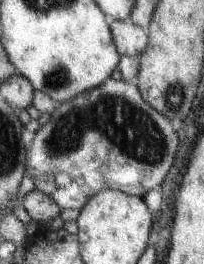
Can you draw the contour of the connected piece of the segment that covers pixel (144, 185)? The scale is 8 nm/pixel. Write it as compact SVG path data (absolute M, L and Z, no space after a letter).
M109 78L104 85L58 104L49 122L40 126L27 144L29 156L25 170L33 178L35 189L51 196L61 208L81 210L100 190L111 189L144 197L165 180L173 166L177 146L179 140L171 122L148 104L139 87Z

